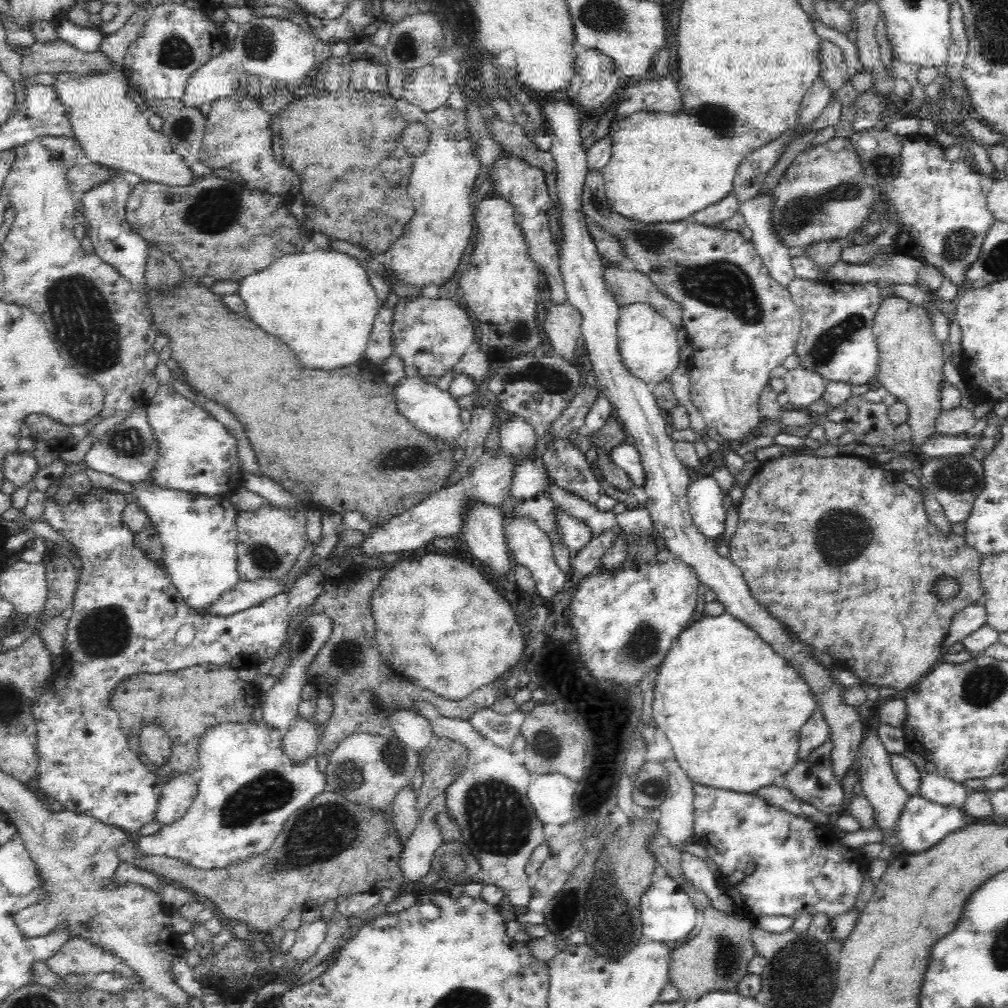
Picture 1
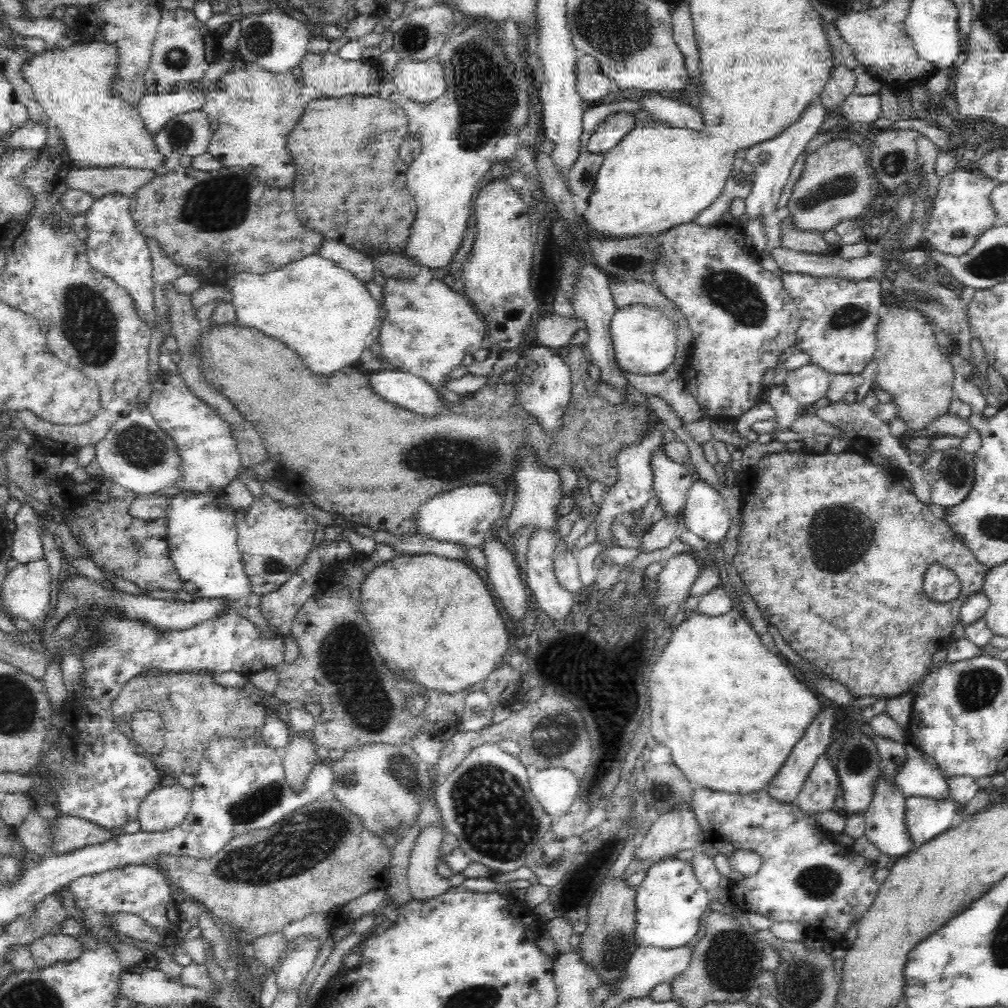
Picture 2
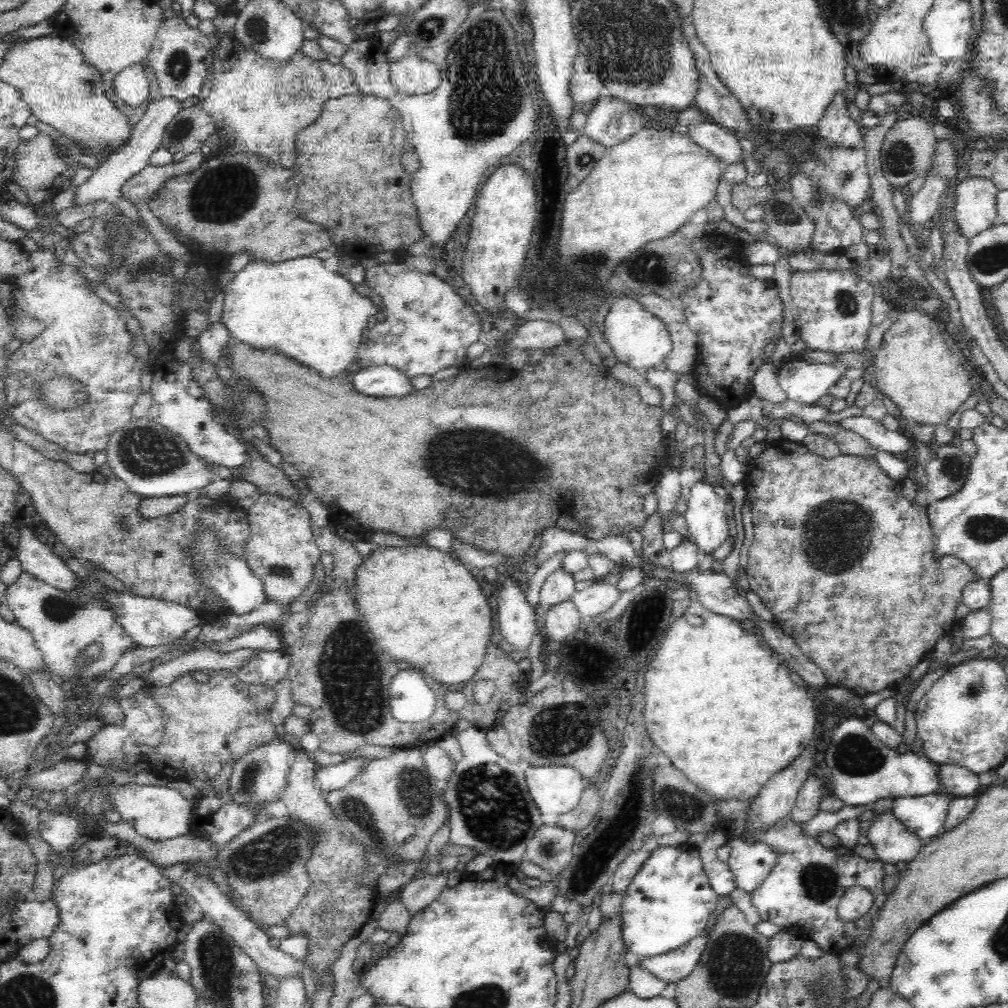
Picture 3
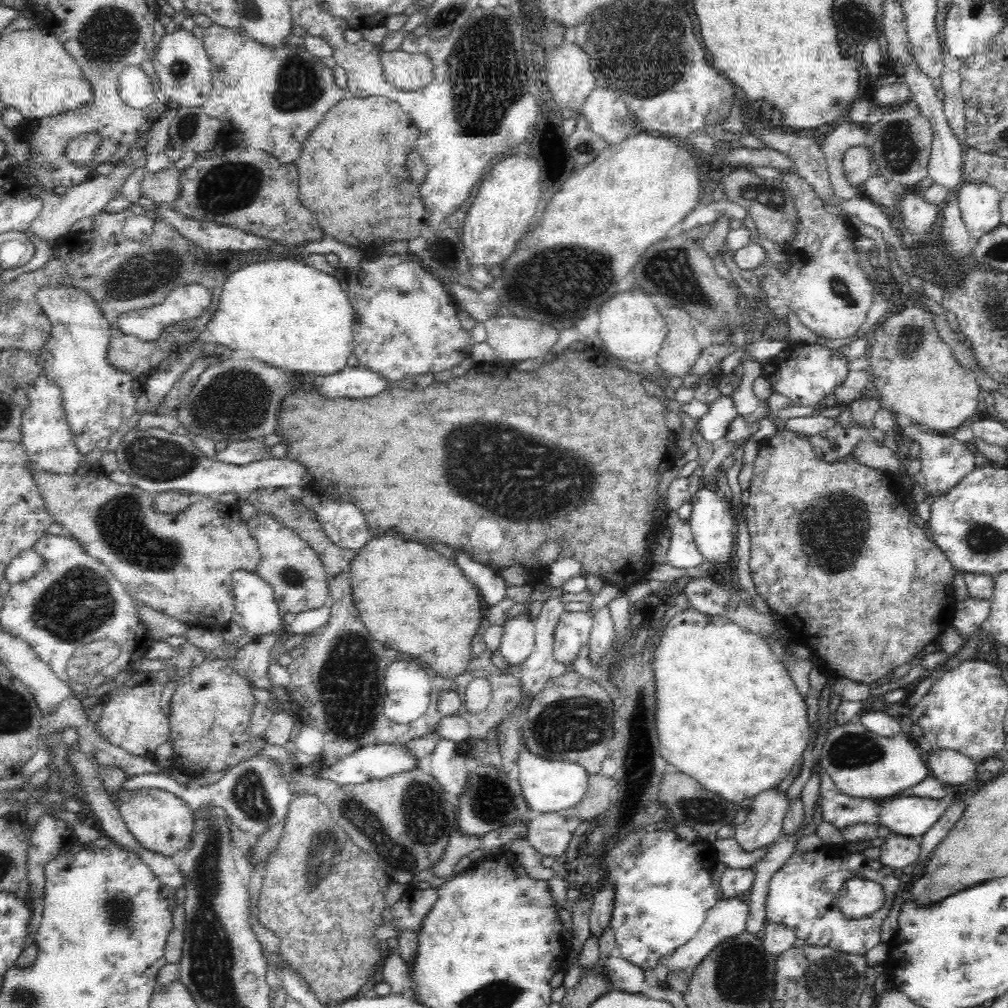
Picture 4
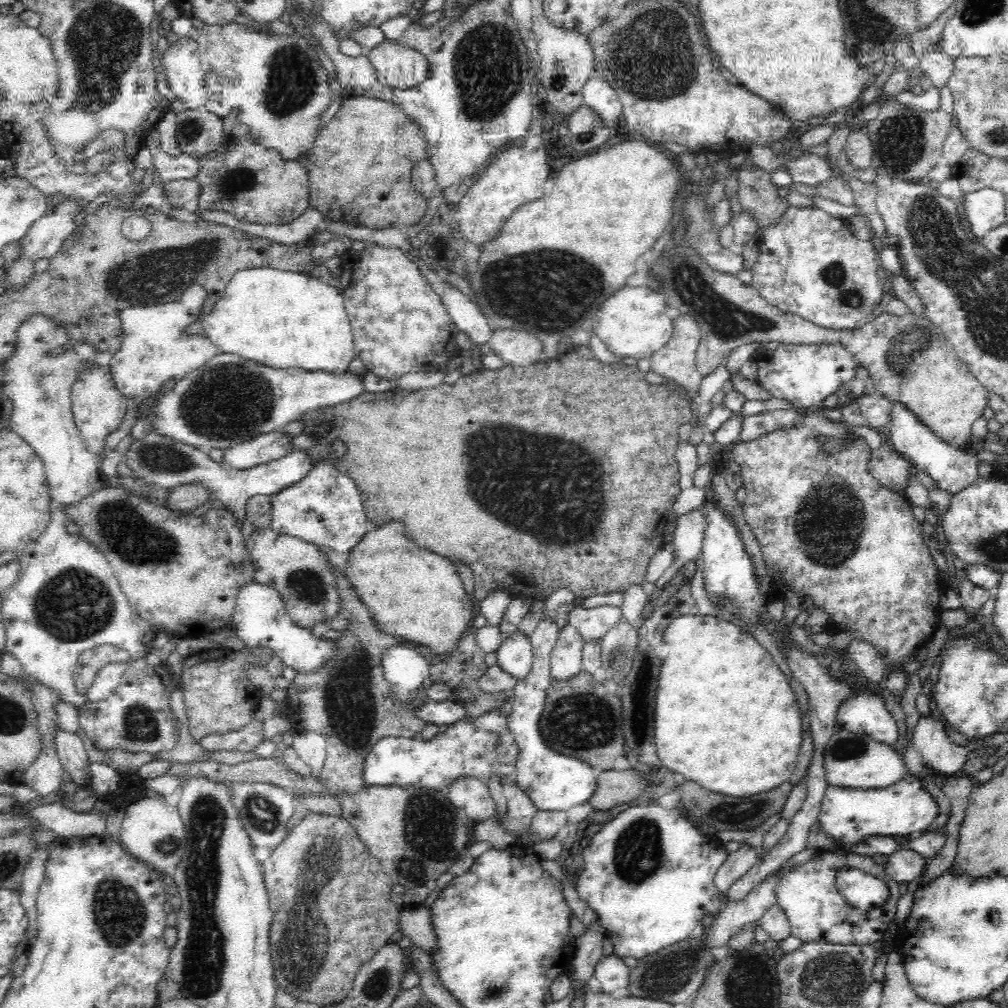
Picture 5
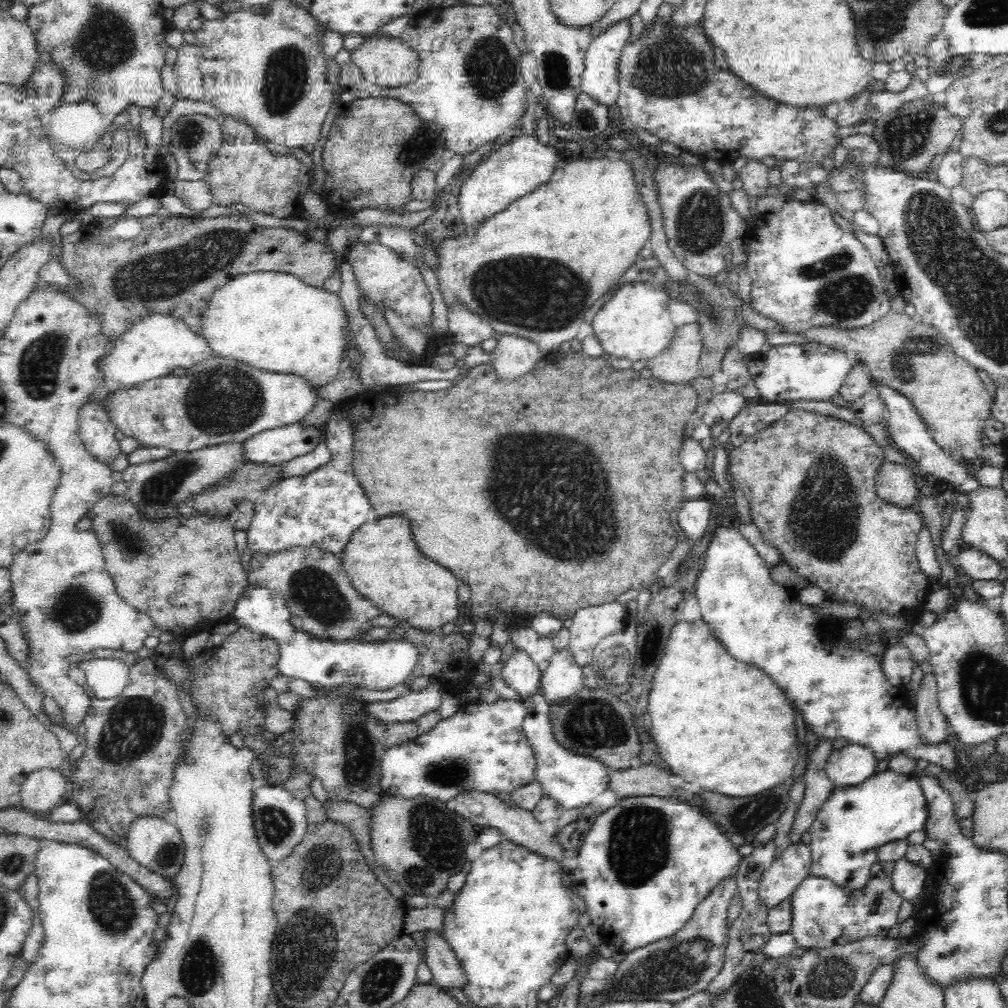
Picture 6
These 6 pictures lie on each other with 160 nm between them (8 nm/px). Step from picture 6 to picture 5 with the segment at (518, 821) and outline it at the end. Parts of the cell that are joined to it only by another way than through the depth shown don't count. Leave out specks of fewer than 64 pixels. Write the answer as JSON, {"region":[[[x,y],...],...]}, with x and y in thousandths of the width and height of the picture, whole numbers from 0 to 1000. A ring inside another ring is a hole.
{"region":[[[460,769],[444,778],[444,791],[452,802],[458,802],[461,813],[470,816],[472,812],[482,812],[492,807],[492,798],[474,771]]]}

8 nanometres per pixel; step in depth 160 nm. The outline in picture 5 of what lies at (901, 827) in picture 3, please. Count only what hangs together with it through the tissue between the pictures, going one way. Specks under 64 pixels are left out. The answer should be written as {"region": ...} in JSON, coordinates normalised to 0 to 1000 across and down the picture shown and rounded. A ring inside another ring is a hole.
{"region":[[[893,839],[881,849],[879,865],[887,871],[891,877],[903,877],[915,867],[916,860],[921,856],[915,847],[908,845],[903,840]]]}

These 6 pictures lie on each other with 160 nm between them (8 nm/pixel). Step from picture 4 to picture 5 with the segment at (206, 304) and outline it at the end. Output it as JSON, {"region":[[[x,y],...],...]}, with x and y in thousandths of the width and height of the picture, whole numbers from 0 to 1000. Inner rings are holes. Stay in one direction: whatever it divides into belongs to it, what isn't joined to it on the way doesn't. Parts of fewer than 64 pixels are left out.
{"region":[[[188,284],[185,286],[178,295],[171,300],[159,303],[148,303],[143,305],[130,305],[124,307],[118,313],[122,327],[122,337],[119,347],[111,353],[108,362],[111,364],[112,375],[115,379],[115,387],[123,390],[130,397],[136,399],[153,394],[167,377],[179,377],[200,363],[206,356],[216,351],[216,345],[209,337],[197,328],[197,330],[186,330],[185,325],[190,320],[195,320],[195,316],[201,312],[201,305],[204,301],[205,290],[200,284]]]}

